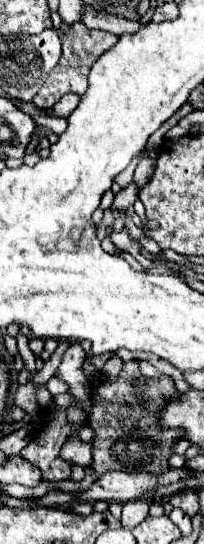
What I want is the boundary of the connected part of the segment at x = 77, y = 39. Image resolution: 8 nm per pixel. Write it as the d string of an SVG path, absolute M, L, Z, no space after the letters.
M62 21L62 25L56 31L58 31L60 41L62 41L62 57L60 57L60 63L50 71L50 75L48 75L46 83L42 85L42 89L38 91L38 95L32 99L32 103L40 109L54 107L54 103L58 103L60 97L66 95L66 93L82 95L88 89L88 73L90 73L92 63L102 53L106 53L110 47L114 47L118 43L116 35L110 35L110 33L104 33L104 31L92 31L84 23L70 25L70 23Z

